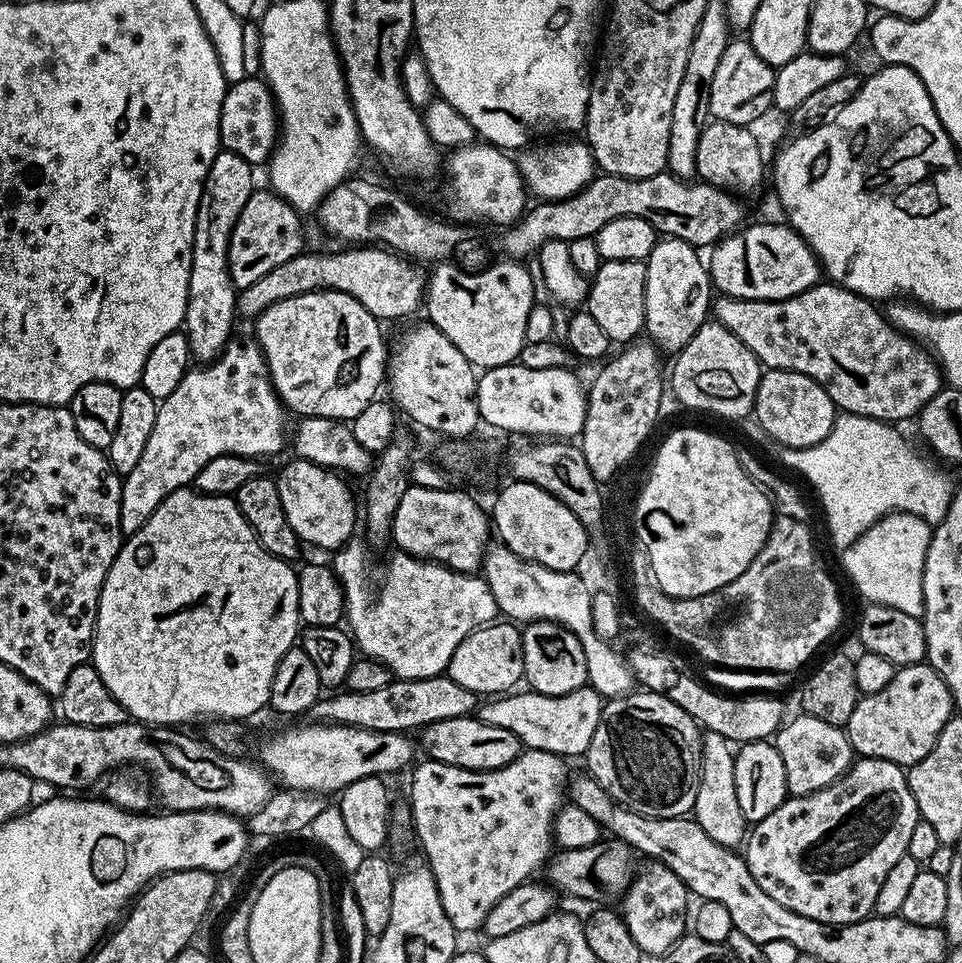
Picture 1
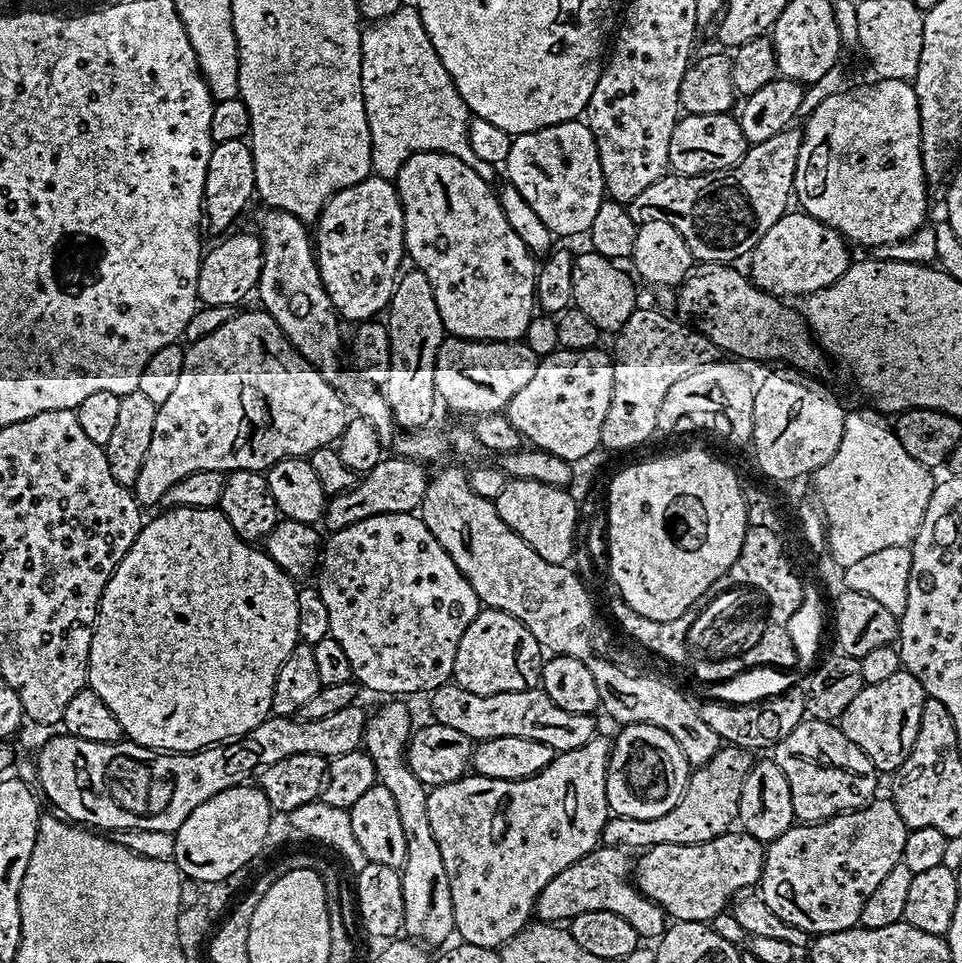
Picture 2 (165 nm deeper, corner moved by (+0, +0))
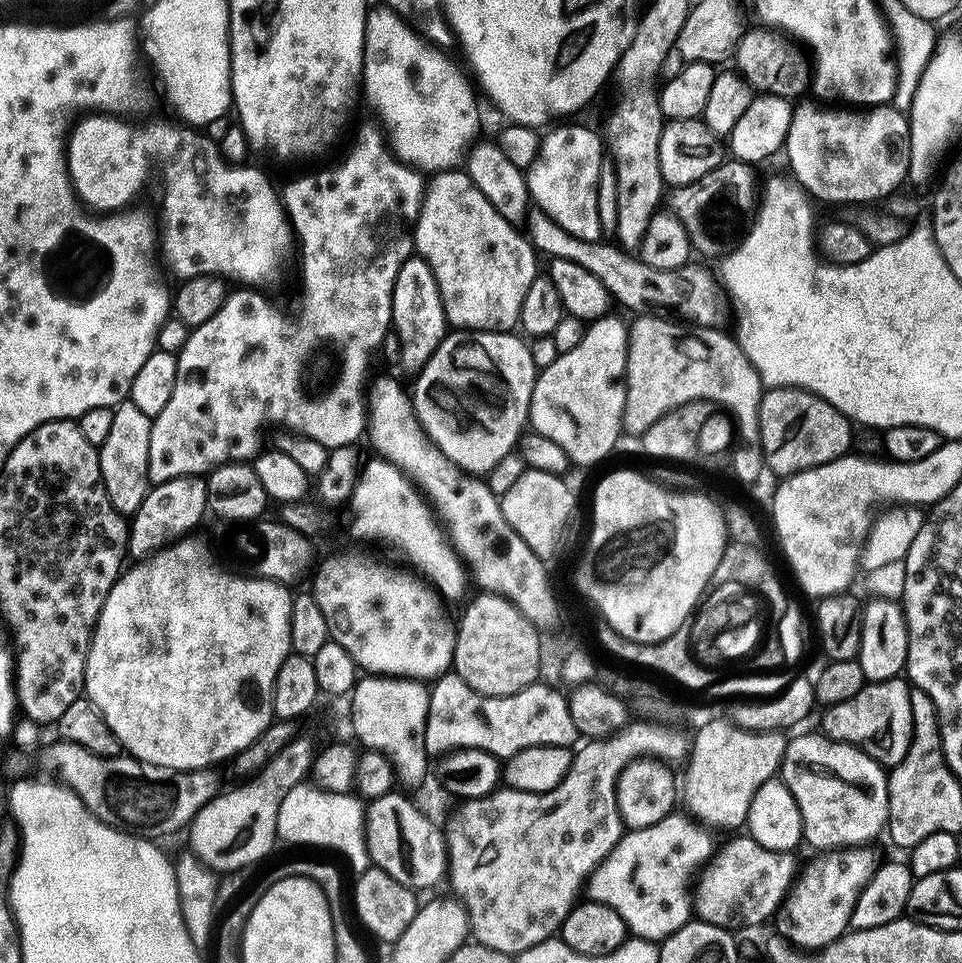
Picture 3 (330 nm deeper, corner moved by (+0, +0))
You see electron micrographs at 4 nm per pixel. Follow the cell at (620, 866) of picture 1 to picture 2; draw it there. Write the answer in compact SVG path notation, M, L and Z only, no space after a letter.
M729 830L701 844L659 844L639 853L640 860L638 856L634 864L634 883L647 900L664 909L673 921L710 922L734 898L751 889L751 884L759 885L765 851L761 841L743 830Z

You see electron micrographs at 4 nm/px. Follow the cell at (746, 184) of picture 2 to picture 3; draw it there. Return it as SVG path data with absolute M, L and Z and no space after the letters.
M732 158L710 170L695 184L681 184L667 193L667 207L671 215L682 222L688 240L697 253L723 258L729 252L736 251L741 240L747 236L758 211L758 184L756 188L752 168L751 163Z

